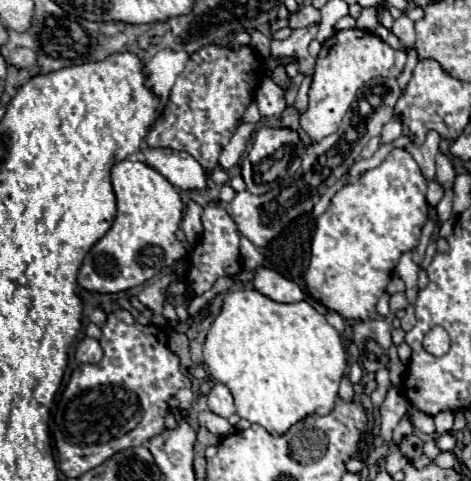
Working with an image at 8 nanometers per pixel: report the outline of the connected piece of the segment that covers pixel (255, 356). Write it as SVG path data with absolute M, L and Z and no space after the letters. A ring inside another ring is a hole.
M254 288L236 290L224 296L222 310L206 334L204 364L214 380L230 388L236 402L236 414L252 424L264 426L272 436L284 434L308 414L328 414L338 396L340 378L348 368L338 332L306 300L280 304Z

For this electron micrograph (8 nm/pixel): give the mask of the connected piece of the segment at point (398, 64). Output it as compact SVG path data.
M352 28L352 30L338 30L332 38L328 38L322 44L322 50L316 58L312 84L308 90L310 106L300 116L302 130L310 136L312 142L320 142L322 138L330 136L338 130L338 124L342 122L342 116L350 108L350 102L358 88L374 78L374 76L400 76L406 66L406 52L394 50L390 44L386 44L380 36L368 30Z

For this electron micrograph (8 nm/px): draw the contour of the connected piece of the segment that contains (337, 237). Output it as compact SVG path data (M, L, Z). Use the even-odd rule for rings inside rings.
M392 148L386 160L360 176L356 184L342 186L328 210L316 220L312 256L306 270L306 288L314 300L348 320L376 316L376 302L404 252L414 252L420 230L428 218L428 180L410 152Z

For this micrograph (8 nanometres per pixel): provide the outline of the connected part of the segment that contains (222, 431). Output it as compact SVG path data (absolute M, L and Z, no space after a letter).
M210 410L200 412L198 420L200 420L200 424L202 424L202 426L206 426L212 434L218 434L218 436L228 436L228 434L236 432L236 428L228 424L228 420L224 420L222 416L218 416L218 414L210 412Z

